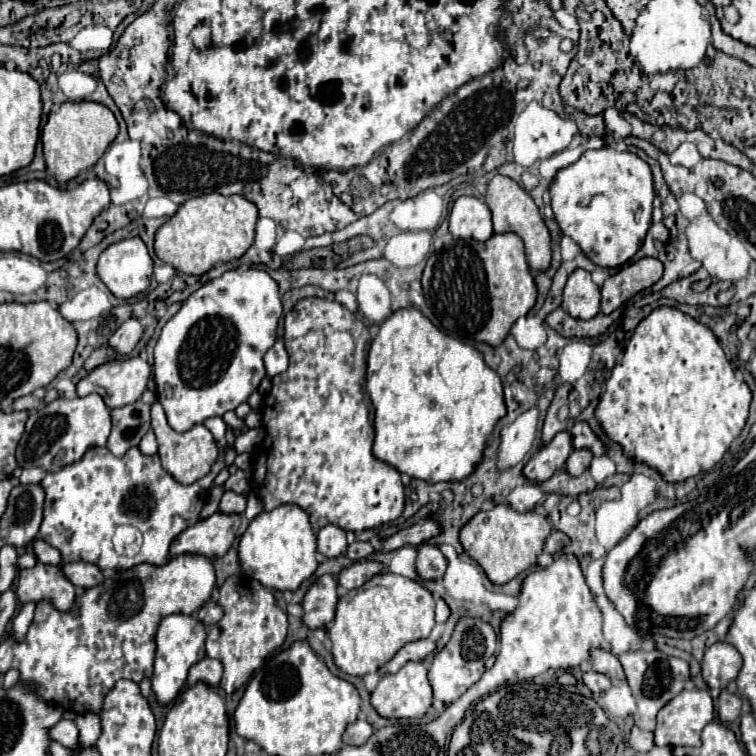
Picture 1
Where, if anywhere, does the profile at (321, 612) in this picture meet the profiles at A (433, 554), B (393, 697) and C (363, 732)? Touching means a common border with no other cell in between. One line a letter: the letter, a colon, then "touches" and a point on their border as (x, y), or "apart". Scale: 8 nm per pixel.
A: apart
B: apart
C: apart

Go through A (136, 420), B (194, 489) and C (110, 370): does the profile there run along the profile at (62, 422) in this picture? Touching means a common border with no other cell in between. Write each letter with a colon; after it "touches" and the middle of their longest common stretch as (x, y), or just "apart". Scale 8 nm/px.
A: touches (111, 427)
B: touches (76, 461)
C: touches (96, 393)

